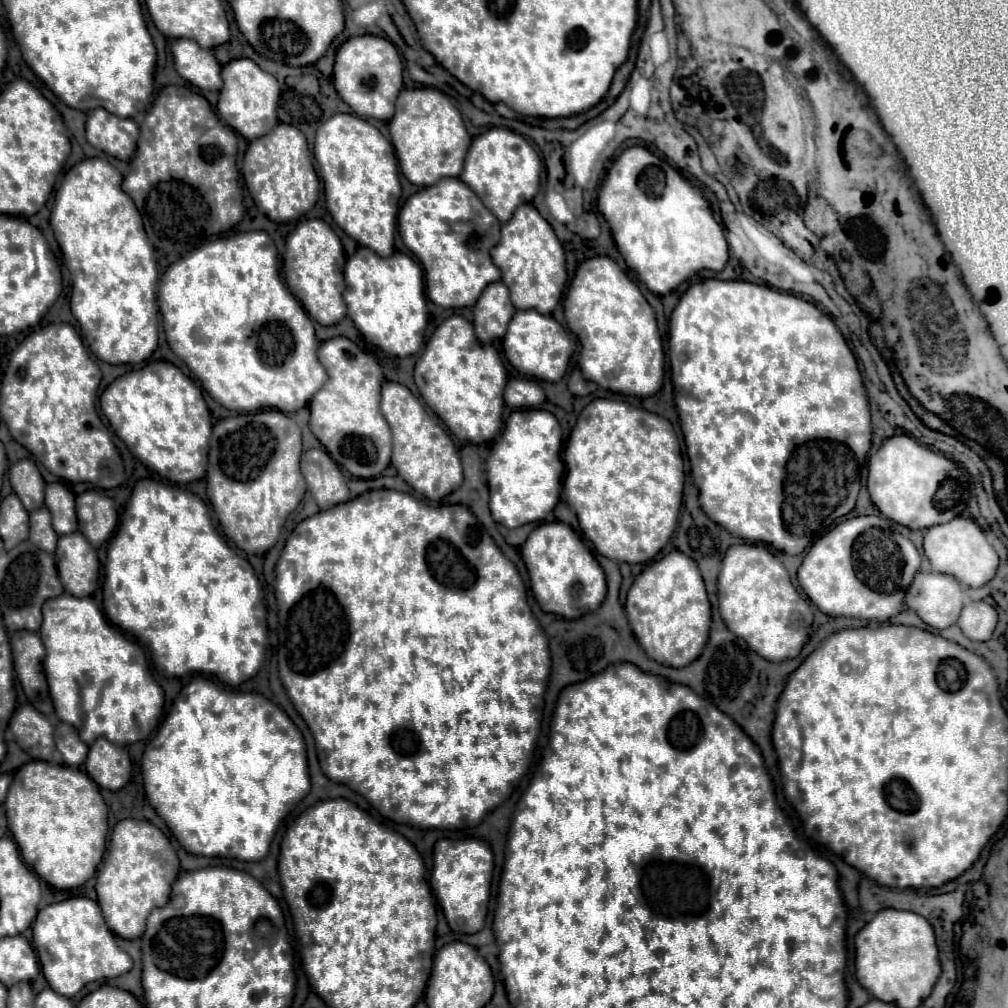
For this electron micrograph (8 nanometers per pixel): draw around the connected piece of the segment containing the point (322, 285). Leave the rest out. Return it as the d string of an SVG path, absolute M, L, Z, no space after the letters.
M305 219L287 235L283 255L283 275L287 287L303 303L309 317L319 325L333 325L345 317L343 265L345 253L341 241L323 219Z

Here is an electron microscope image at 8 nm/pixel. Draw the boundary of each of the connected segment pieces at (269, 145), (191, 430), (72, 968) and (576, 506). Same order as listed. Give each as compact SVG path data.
M279 123L265 137L253 139L243 157L243 179L245 185L259 207L271 221L289 223L305 215L317 201L319 177L313 169L311 151L307 147L305 135L293 127Z
M153 361L117 377L99 399L101 411L129 451L173 483L203 479L211 435L211 413L199 387L173 363Z
M71 897L43 907L33 923L33 945L47 983L65 997L73 997L91 981L119 977L133 965L131 957L117 947L101 907L89 897Z
M595 399L577 417L561 459L565 463L563 491L567 503L577 513L579 527L595 545L599 555L625 563L643 563L653 559L667 545L671 533L678 525L685 481L681 447L673 425L667 419L631 403Z

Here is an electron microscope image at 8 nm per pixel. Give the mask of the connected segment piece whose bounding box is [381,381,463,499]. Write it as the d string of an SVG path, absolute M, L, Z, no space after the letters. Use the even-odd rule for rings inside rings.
M383 381L381 411L393 433L391 465L407 481L407 485L427 499L441 499L461 485L463 469L451 437L429 417L425 407L405 385Z

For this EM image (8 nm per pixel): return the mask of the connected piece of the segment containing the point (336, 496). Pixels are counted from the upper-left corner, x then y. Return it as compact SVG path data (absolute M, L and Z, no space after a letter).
M309 449L301 457L301 473L307 489L321 509L349 501L349 489L337 463L325 449Z

